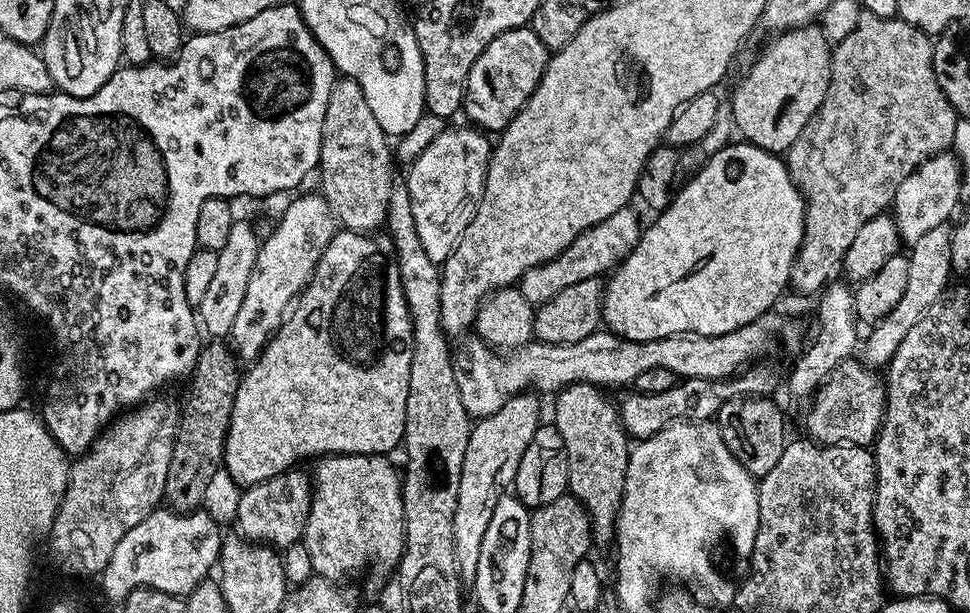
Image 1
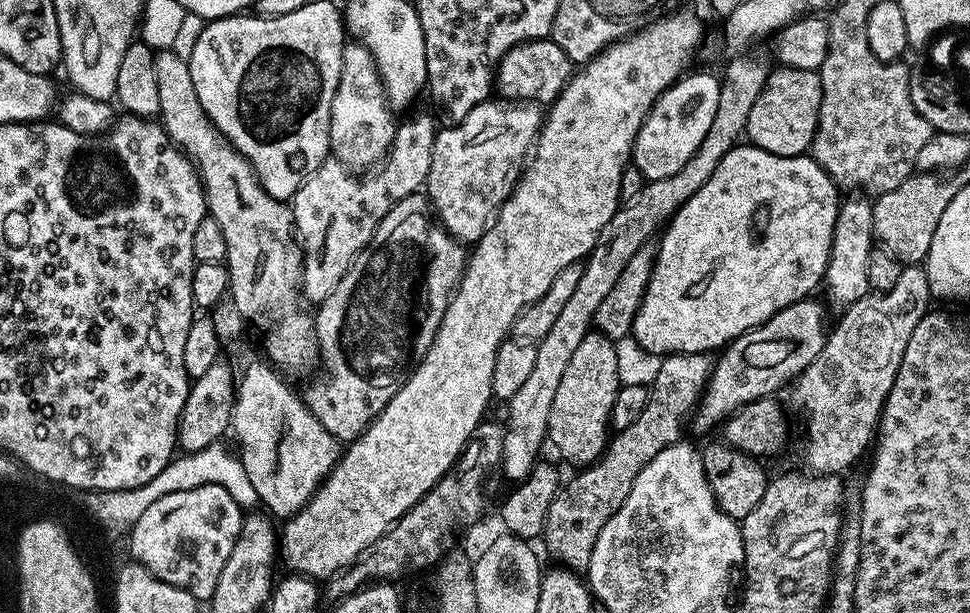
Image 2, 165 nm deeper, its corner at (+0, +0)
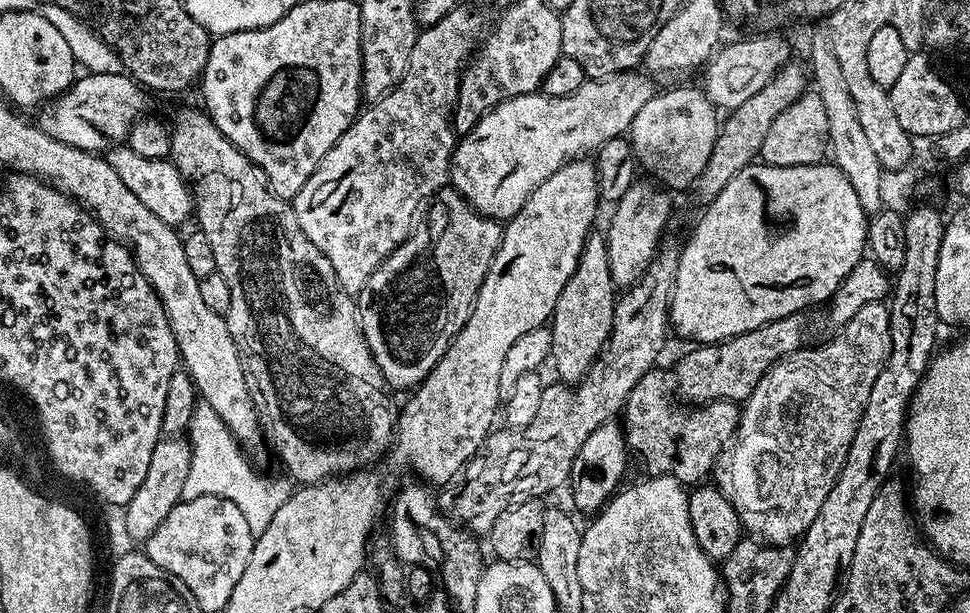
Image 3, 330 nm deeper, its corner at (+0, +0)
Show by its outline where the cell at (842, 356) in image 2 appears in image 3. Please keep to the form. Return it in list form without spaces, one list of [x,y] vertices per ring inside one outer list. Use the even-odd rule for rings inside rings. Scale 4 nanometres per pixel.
[[[881,302],[862,306],[846,326],[842,326],[835,333],[833,340],[825,342],[821,348],[812,349],[811,346],[799,348],[797,352],[791,352],[789,356],[784,356],[775,366],[768,371],[765,376],[754,386],[754,390],[749,394],[747,400],[743,401],[740,410],[740,421],[736,427],[736,435],[731,444],[721,452],[716,460],[714,469],[715,487],[720,489],[720,493],[727,500],[732,501],[736,507],[736,513],[740,519],[743,531],[749,537],[755,538],[765,544],[775,544],[777,546],[788,546],[799,541],[804,532],[818,518],[818,510],[822,510],[822,502],[826,502],[826,494],[830,494],[830,486],[838,478],[842,466],[846,462],[846,454],[850,450],[850,442],[854,442],[854,430],[858,430],[858,422],[862,418],[862,410],[866,410],[866,398],[870,398],[870,390],[874,387],[874,378],[882,370],[886,358],[890,354],[890,314],[888,304]]]

